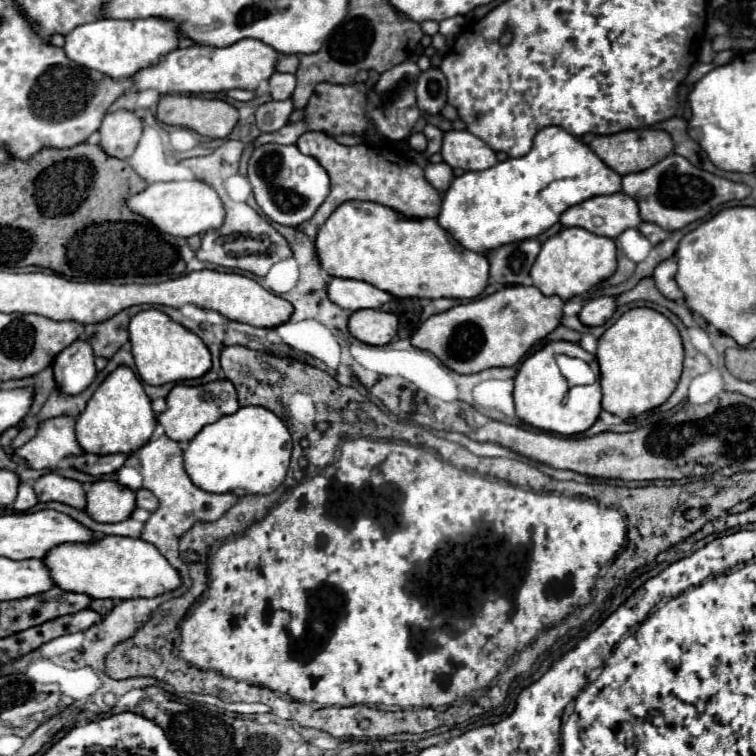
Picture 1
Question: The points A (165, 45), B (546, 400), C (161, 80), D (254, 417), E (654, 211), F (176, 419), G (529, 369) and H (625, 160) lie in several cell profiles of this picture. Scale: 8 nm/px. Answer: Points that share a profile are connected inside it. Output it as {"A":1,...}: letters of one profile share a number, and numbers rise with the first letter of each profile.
{"A":1,"B":2,"C":3,"D":4,"E":5,"F":6,"G":2,"H":7}

